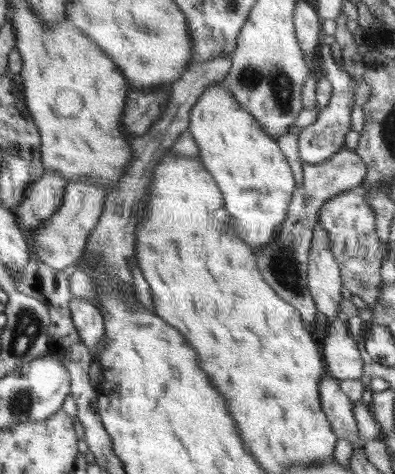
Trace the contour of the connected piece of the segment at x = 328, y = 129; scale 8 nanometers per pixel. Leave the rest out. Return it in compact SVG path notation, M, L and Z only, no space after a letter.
M322 40L318 48L318 56L321 63L321 76L331 83L333 92L329 103L319 110L315 122L301 128L298 138L298 154L307 164L325 162L344 148L345 135L350 131L351 111L353 110L356 91L355 80L342 66L334 63L330 46L325 45Z

